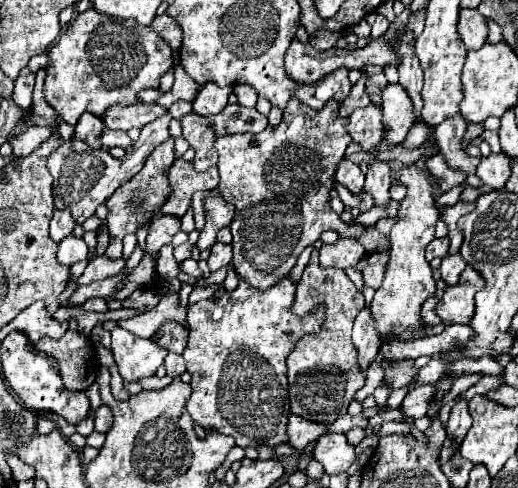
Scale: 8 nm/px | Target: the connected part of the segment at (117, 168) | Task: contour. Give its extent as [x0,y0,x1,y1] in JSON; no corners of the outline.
[48,112,172,224]

